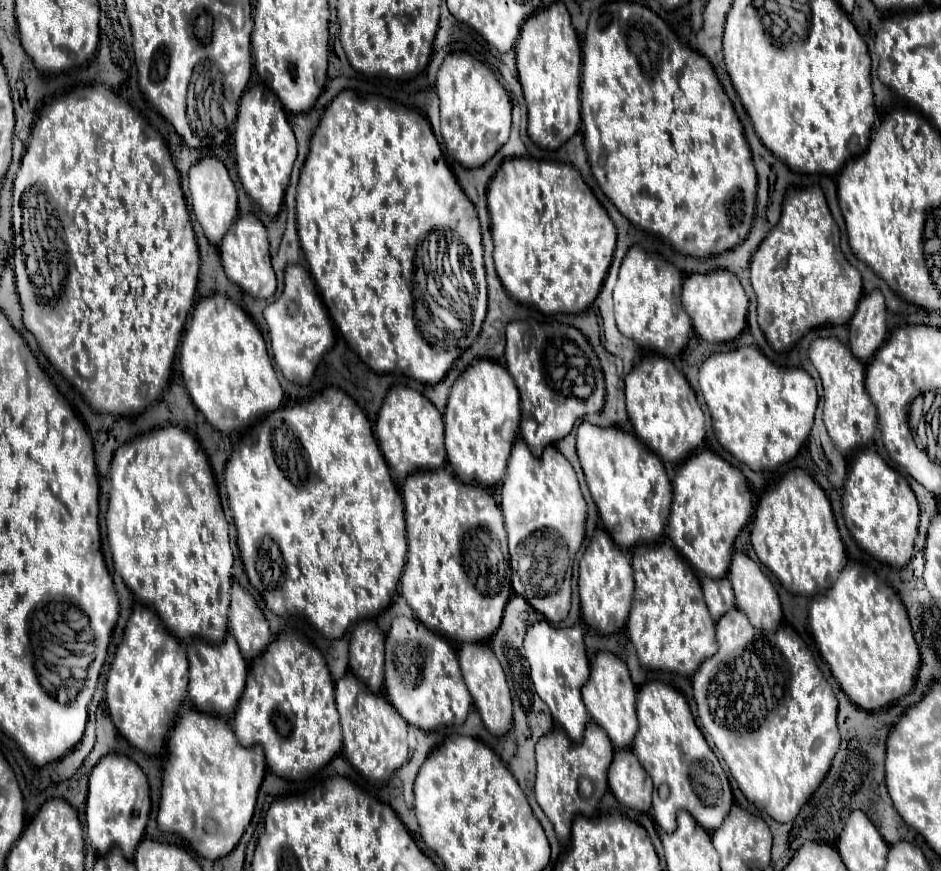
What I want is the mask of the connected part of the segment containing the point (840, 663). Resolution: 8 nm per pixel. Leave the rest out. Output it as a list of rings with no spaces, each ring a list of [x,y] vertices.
[[[849,562],[829,590],[811,598],[809,626],[823,660],[831,668],[831,674],[837,678],[849,698],[853,698],[853,702],[857,702],[857,706],[861,706],[863,710],[883,708],[893,700],[905,696],[913,688],[919,666],[919,650],[913,638],[911,624],[897,592],[889,584],[881,582],[873,568],[859,562]]]

